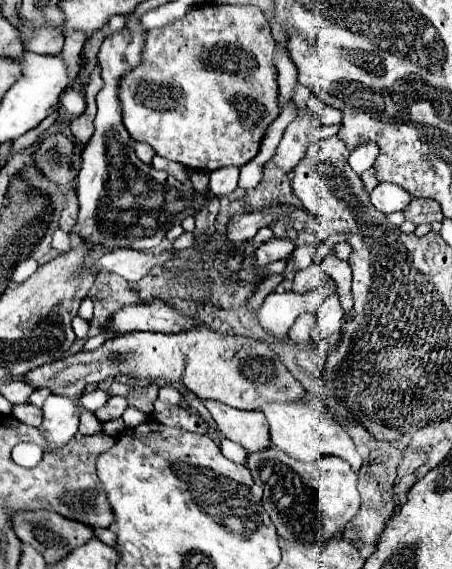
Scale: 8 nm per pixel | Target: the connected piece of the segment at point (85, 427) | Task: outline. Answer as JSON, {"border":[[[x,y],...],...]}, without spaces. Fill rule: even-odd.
{"border":[[[82,409],[80,412],[80,423],[78,432],[89,436],[100,431],[102,431],[102,424],[100,424],[100,420],[96,418],[94,413]]]}

